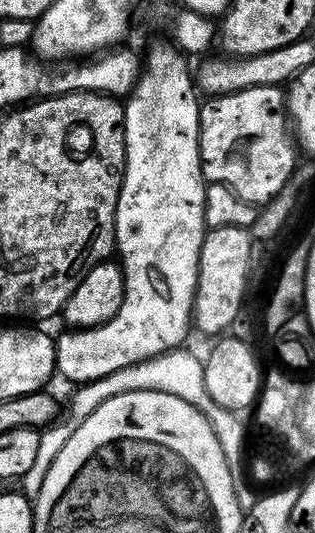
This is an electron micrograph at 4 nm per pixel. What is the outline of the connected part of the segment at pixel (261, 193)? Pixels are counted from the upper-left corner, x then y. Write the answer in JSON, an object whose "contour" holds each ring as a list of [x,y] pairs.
{"contour":[[[282,86],[213,95],[199,108],[199,164],[204,180],[231,188],[245,201],[267,205],[274,200],[288,186],[287,178],[296,174],[295,153]]]}

